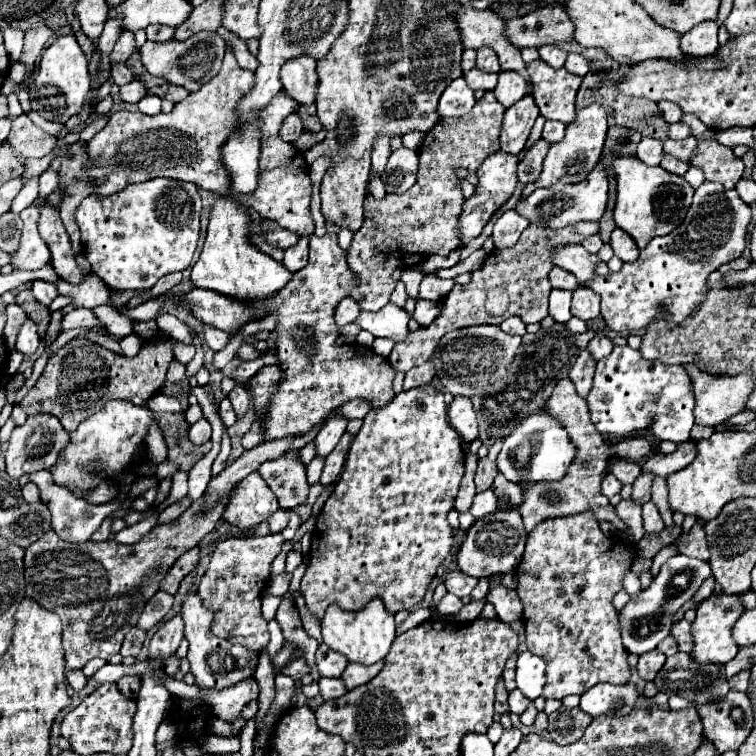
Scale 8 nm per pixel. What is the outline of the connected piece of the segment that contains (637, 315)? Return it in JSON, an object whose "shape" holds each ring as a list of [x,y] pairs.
{"shape":[[[704,182],[694,192],[694,202],[684,222],[666,236],[648,242],[636,262],[624,264],[618,272],[594,276],[580,284],[602,298],[602,318],[614,332],[642,330],[656,318],[682,324],[706,298],[708,276],[722,264],[742,256],[746,248],[750,206],[740,200],[736,190],[726,190],[716,182]]]}

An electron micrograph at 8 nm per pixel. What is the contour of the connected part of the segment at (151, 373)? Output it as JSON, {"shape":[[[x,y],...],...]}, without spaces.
{"shape":[[[74,338],[64,344],[56,354],[48,356],[48,364],[38,378],[36,386],[24,396],[22,408],[32,414],[54,414],[62,426],[72,432],[96,410],[104,408],[108,400],[122,398],[136,406],[146,406],[148,400],[162,388],[172,354],[172,342],[144,344],[136,358],[118,356],[86,338]]]}

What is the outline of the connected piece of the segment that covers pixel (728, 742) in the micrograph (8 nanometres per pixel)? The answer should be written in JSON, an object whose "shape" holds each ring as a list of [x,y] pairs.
{"shape":[[[730,690],[728,696],[720,702],[712,702],[712,704],[704,704],[704,706],[696,706],[694,702],[688,702],[680,696],[670,696],[670,710],[686,710],[694,706],[702,718],[704,724],[704,736],[716,746],[718,752],[728,752],[728,750],[738,750],[744,740],[748,738],[748,734],[752,732],[752,724],[754,724],[754,710],[752,710],[752,702],[748,700],[746,694]]]}

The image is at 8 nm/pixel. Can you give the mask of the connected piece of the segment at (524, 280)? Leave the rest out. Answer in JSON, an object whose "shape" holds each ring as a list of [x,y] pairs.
{"shape":[[[540,222],[530,224],[518,244],[514,248],[494,250],[484,266],[472,272],[472,282],[466,286],[456,284],[452,292],[442,302],[442,314],[426,328],[418,328],[416,332],[408,334],[406,338],[406,350],[392,350],[388,356],[390,366],[396,372],[408,372],[414,366],[420,366],[428,362],[440,342],[440,338],[446,332],[468,328],[476,324],[502,324],[510,316],[522,318],[526,324],[540,322],[548,316],[548,296],[550,296],[550,282],[548,272],[552,270],[552,250],[566,244],[580,244],[584,238],[598,234],[600,224],[598,222],[580,222],[572,224],[560,230],[548,230],[546,226],[540,226]]]}

